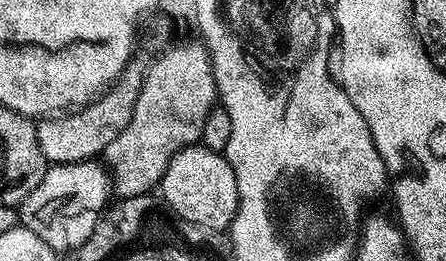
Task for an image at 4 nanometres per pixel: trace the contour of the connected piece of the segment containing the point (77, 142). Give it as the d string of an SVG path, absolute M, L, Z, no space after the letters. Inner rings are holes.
M128 69L98 98L82 109L75 109L58 117L40 118L37 123L37 141L48 164L81 163L102 156L109 141L113 141L113 137L117 137L117 133L121 133L125 125L129 125L139 90L143 88L143 77L142 70Z

